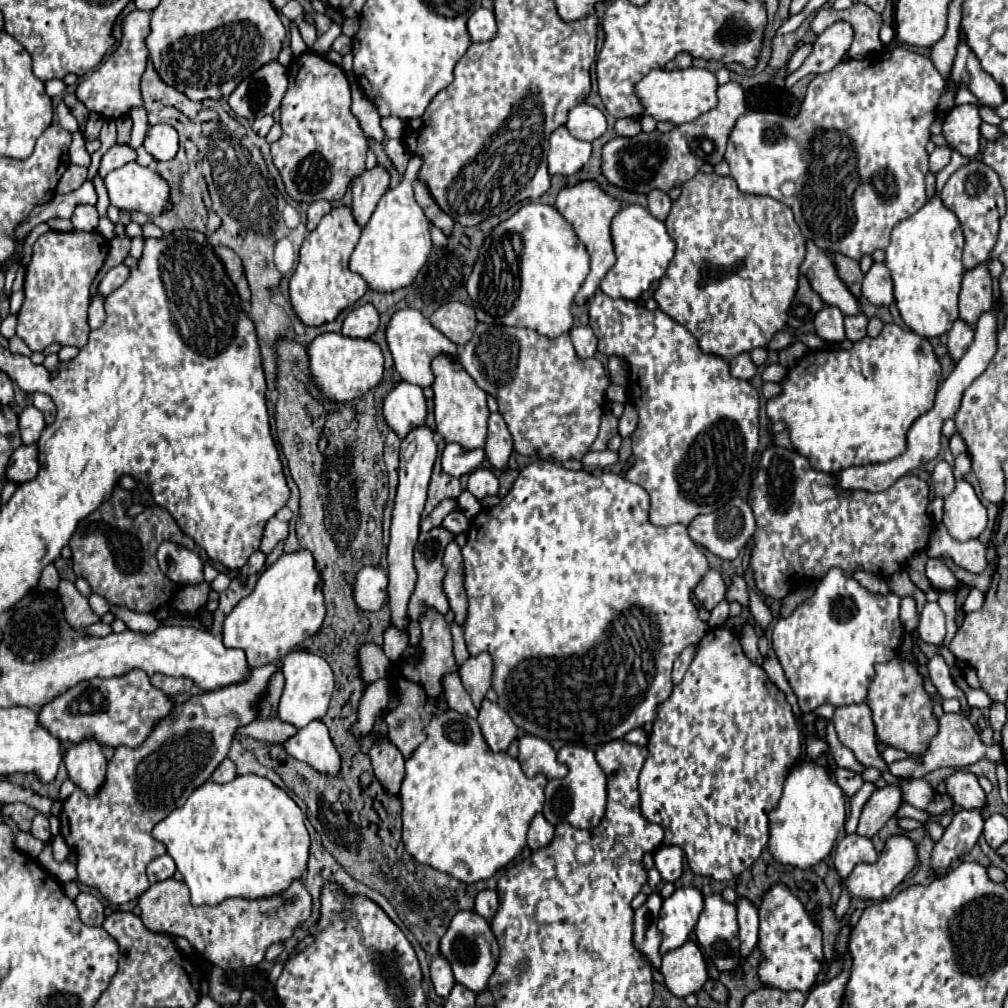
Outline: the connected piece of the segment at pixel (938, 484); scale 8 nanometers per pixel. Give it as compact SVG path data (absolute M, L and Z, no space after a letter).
M938 462L934 472L932 472L932 484L936 496L948 496L954 490L954 476L952 476L952 466L948 462Z

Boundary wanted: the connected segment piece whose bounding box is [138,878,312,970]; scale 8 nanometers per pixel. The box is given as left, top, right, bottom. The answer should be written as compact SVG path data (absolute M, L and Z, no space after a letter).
M168 878L152 884L138 898L138 906L142 910L140 918L148 930L182 936L204 960L224 970L236 970L262 962L268 946L288 940L294 930L310 918L312 896L306 890L304 882L298 880L274 898L228 898L216 906L192 906L188 886L184 882Z

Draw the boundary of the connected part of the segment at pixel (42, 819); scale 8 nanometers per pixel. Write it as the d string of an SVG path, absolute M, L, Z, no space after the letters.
M36 814L34 822L32 822L32 836L46 842L50 838L50 826L48 826L48 818L44 814Z

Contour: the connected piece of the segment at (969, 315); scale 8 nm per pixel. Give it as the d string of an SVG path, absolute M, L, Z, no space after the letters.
M982 262L972 270L964 272L960 292L960 318L968 324L976 324L978 318L992 306L992 276L988 270L988 262Z

